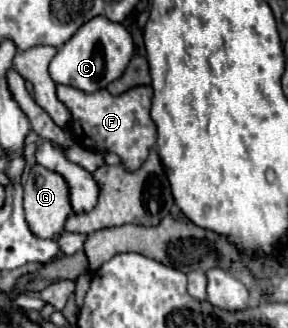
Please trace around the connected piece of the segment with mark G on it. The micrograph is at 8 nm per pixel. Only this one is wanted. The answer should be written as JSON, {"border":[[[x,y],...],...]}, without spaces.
{"border":[[[34,165],[24,183],[24,213],[28,227],[36,237],[54,239],[64,229],[66,217],[72,213],[70,185],[66,185],[66,179],[42,165]]]}

